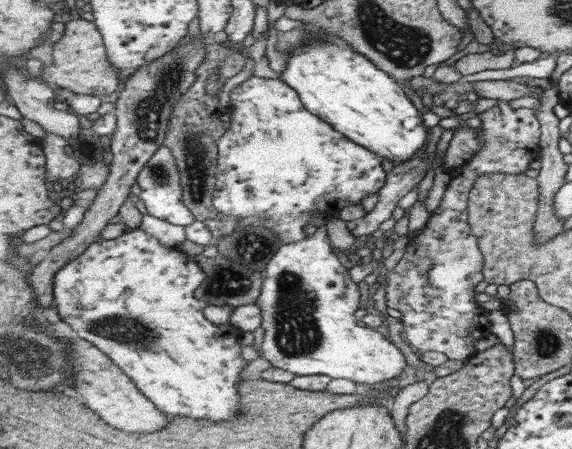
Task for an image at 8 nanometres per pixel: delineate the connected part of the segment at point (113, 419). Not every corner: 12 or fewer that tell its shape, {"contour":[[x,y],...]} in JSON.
{"contour":[[94,342],[74,351],[81,399],[112,426],[158,432],[160,409]]}

